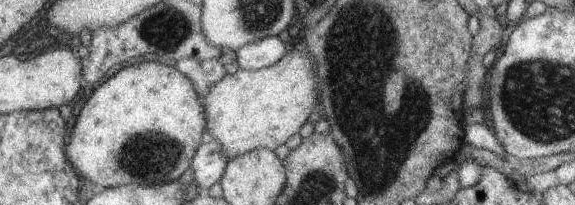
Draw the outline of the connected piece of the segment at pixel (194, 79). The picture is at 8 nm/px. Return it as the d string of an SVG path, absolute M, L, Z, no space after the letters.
M182 58L173 67L191 84L198 98L203 98L208 88L225 76L225 70L219 59L200 61L196 58Z

